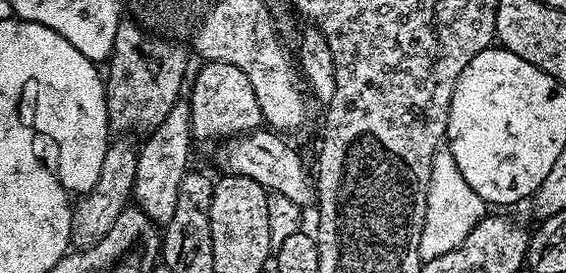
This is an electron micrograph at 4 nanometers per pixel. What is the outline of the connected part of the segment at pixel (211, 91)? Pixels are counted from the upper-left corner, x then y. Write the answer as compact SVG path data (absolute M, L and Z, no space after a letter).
M205 61L203 65L196 79L194 74L190 82L193 139L227 140L250 130L261 129L264 117L258 108L258 96L254 96L254 84L250 84L250 76L246 76L242 68L234 68L234 64Z

